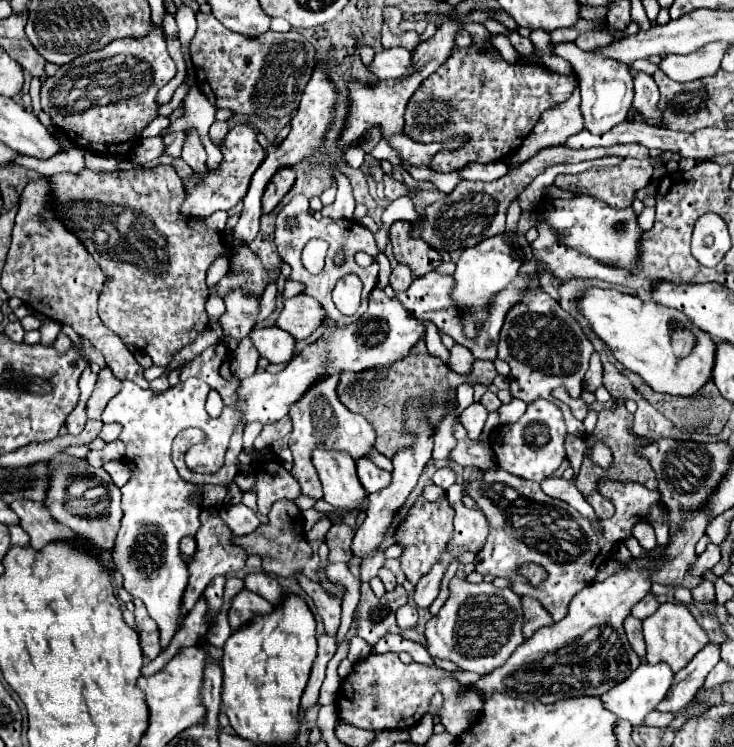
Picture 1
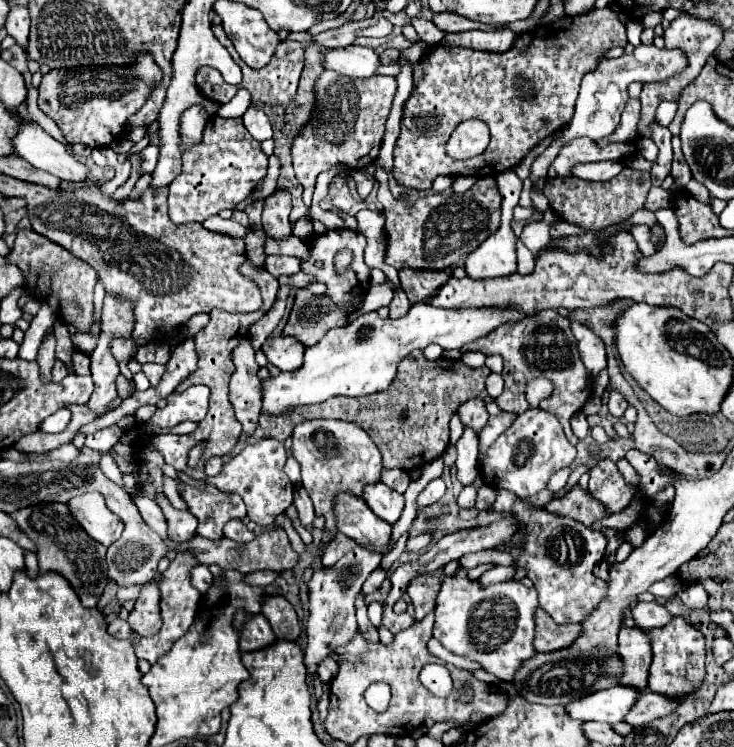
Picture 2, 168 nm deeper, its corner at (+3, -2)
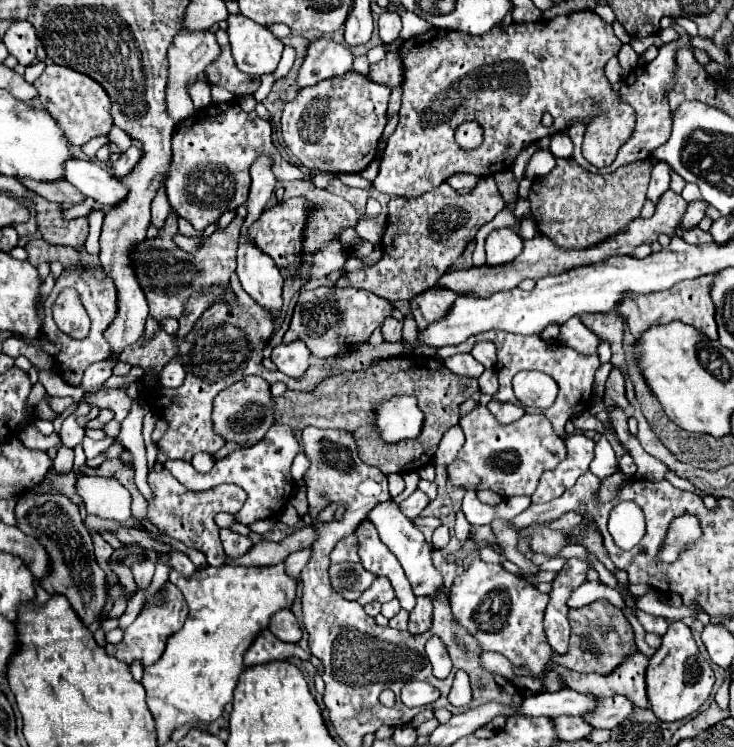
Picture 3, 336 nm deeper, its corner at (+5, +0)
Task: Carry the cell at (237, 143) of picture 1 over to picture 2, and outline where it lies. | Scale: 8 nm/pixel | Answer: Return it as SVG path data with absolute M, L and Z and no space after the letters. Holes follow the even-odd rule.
M209 116L199 144L183 152L183 172L169 186L169 216L175 224L203 222L225 208L235 208L267 174L269 156L247 132L243 118Z

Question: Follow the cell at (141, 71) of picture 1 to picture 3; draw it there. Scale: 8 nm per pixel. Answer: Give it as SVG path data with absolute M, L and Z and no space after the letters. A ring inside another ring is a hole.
M49 64L45 72L33 82L33 86L39 92L39 102L43 104L43 108L59 122L61 130L67 132L69 144L81 146L95 136L109 134L113 126L111 100L107 98L103 86L99 86L93 78L87 78L87 74L81 74L57 64Z

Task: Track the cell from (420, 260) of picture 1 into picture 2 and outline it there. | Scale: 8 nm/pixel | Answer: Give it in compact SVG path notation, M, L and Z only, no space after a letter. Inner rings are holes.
M399 272L399 278L411 304L429 302L449 280L445 272Z

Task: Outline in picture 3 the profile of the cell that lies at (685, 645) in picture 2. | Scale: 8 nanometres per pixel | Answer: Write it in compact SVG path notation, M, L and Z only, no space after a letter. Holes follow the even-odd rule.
M669 622L669 630L661 636L661 646L649 660L647 668L647 696L655 716L663 722L673 722L691 716L709 698L713 682L715 674L709 662L699 656L699 648L693 640L691 628L683 622Z

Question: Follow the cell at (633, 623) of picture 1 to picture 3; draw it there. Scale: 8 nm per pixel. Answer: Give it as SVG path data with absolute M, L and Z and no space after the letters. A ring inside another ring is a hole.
M635 650L635 654L629 654L619 666L617 670L613 670L607 676L585 676L579 672L569 672L563 666L549 666L555 668L561 676L567 678L569 688L577 690L577 692L591 692L597 696L615 696L615 694L623 694L627 696L631 702L635 702L635 706L639 708L647 708L649 700L647 700L647 692L645 692L645 670L649 664L649 656L645 656L641 650Z

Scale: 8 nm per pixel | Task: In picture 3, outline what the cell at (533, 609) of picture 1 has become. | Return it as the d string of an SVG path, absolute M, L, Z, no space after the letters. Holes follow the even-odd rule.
M595 600L593 604L587 604L579 610L571 610L571 642L567 654L553 652L551 662L561 664L575 672L609 674L631 652L635 652L635 640L633 640L631 624L623 616L623 612L611 606L607 600Z

